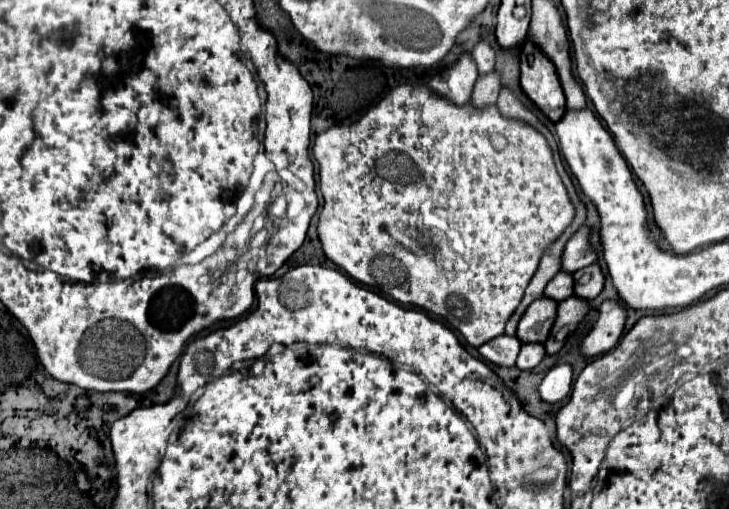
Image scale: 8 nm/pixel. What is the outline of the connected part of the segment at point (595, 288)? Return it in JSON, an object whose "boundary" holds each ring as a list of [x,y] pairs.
{"boundary":[[[598,264],[586,266],[574,274],[574,296],[582,300],[594,300],[604,286],[604,274]]]}

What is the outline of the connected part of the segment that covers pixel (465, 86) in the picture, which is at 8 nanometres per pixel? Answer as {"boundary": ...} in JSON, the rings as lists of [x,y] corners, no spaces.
{"boundary":[[[462,54],[448,72],[444,72],[442,76],[434,76],[428,86],[438,96],[442,96],[446,100],[450,98],[450,102],[462,106],[470,100],[476,78],[478,78],[476,64],[472,62],[470,54]]]}

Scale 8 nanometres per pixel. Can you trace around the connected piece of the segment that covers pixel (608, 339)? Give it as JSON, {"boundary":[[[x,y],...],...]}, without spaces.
{"boundary":[[[606,300],[600,306],[600,314],[598,314],[598,320],[594,322],[592,330],[580,342],[582,356],[592,358],[592,356],[600,356],[604,352],[610,352],[622,336],[624,320],[626,320],[626,310],[620,308],[612,300]]]}

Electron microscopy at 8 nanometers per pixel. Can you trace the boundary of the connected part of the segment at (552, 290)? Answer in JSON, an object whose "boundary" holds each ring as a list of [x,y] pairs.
{"boundary":[[[558,272],[544,288],[544,296],[556,302],[562,302],[572,294],[572,276],[566,272]]]}

